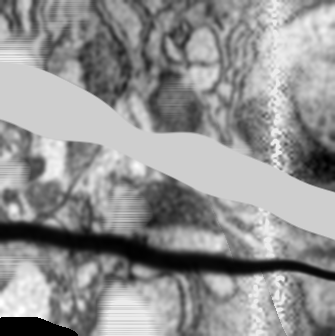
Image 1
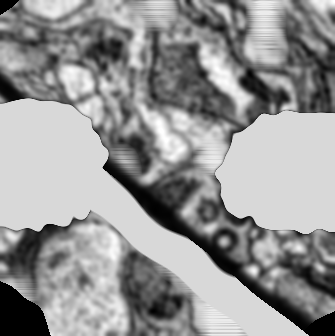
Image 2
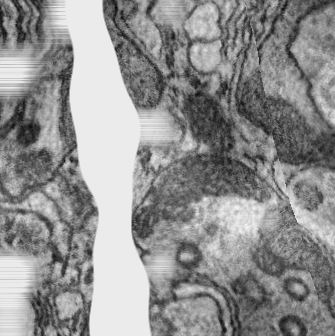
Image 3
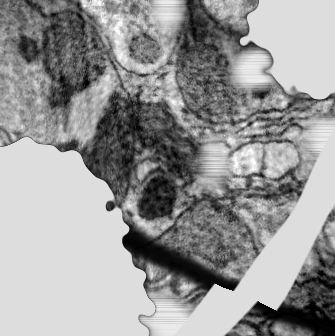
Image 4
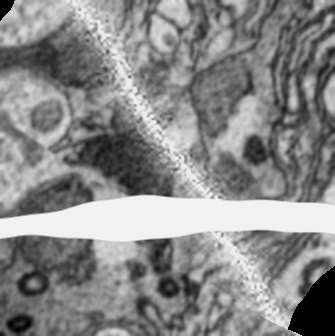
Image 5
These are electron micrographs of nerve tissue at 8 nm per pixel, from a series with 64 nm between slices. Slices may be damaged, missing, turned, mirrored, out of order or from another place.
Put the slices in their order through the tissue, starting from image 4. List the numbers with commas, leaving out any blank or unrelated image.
4, 5, 3, 1, 2

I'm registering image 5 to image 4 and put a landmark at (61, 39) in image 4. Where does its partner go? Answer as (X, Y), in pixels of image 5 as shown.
(36, 248)

